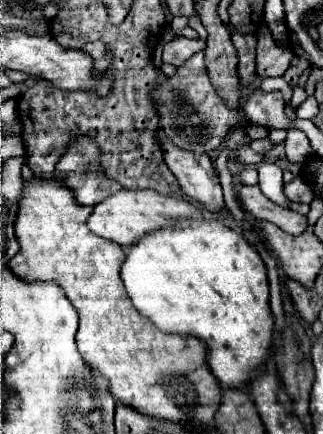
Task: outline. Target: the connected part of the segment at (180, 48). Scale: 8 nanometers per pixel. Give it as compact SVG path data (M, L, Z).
M176 37L170 43L164 45L162 49L162 63L170 65L182 65L186 59L190 59L196 51L204 49L206 43L200 39L186 39L186 37Z

